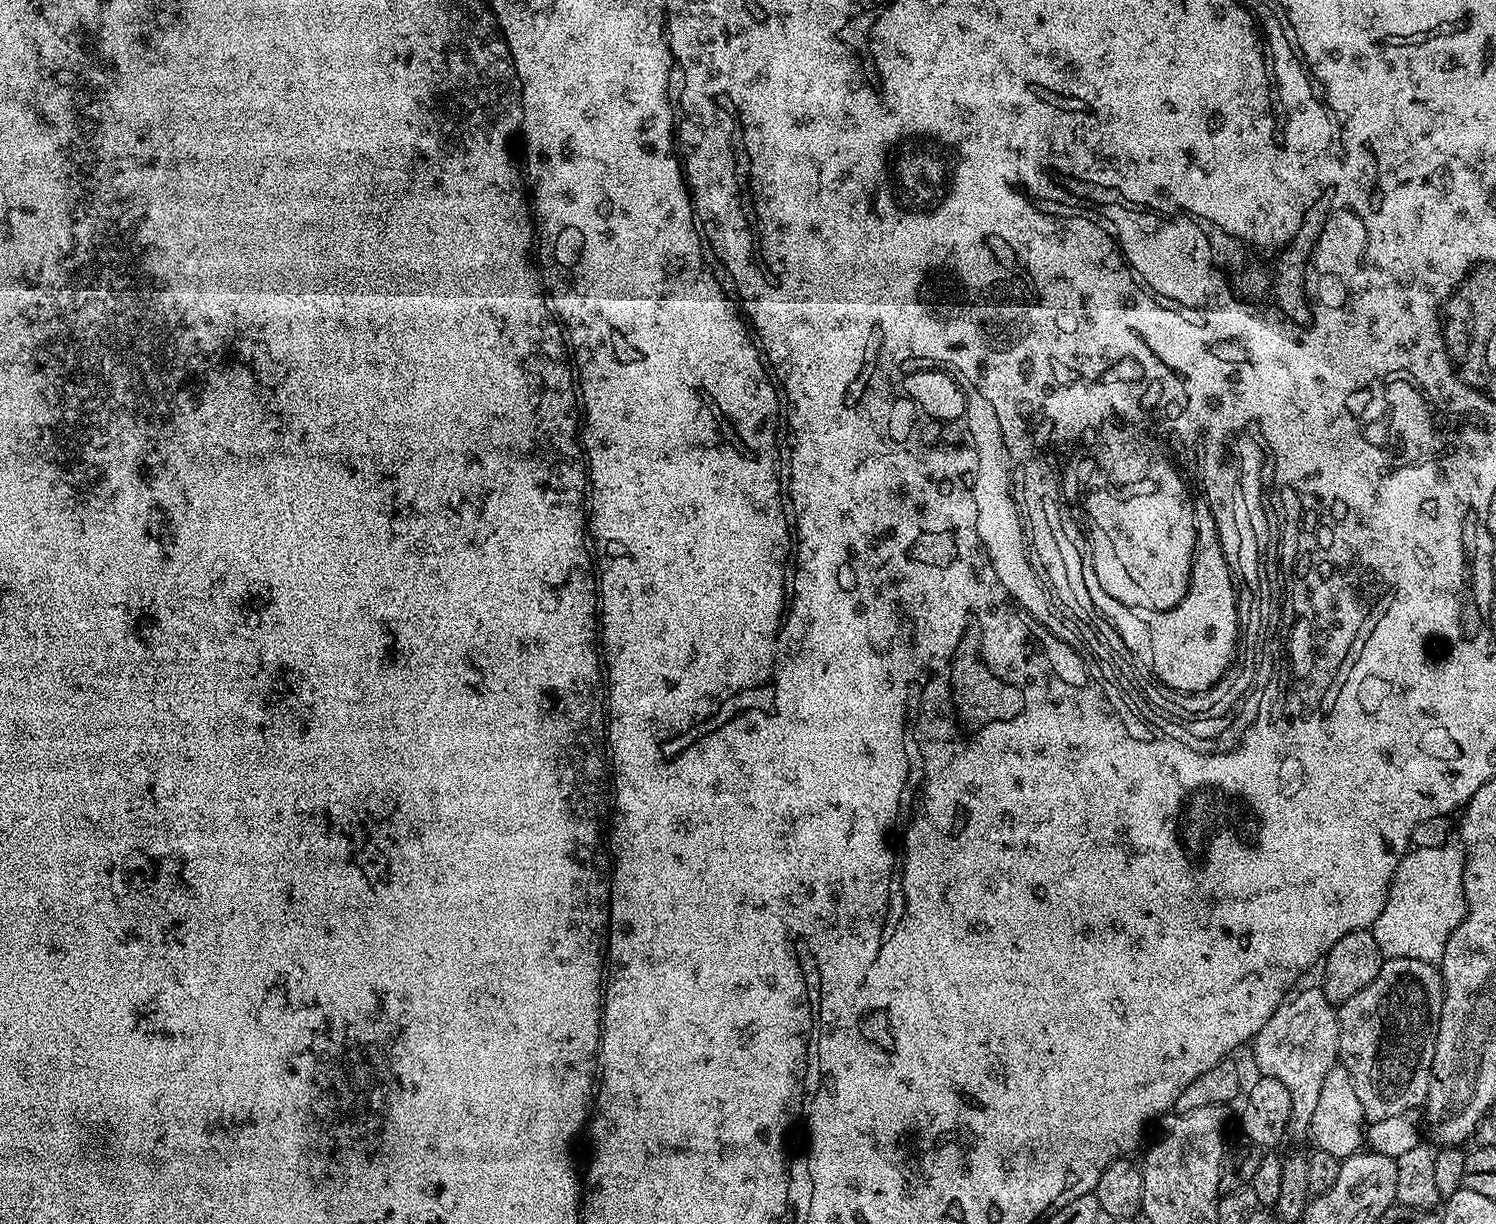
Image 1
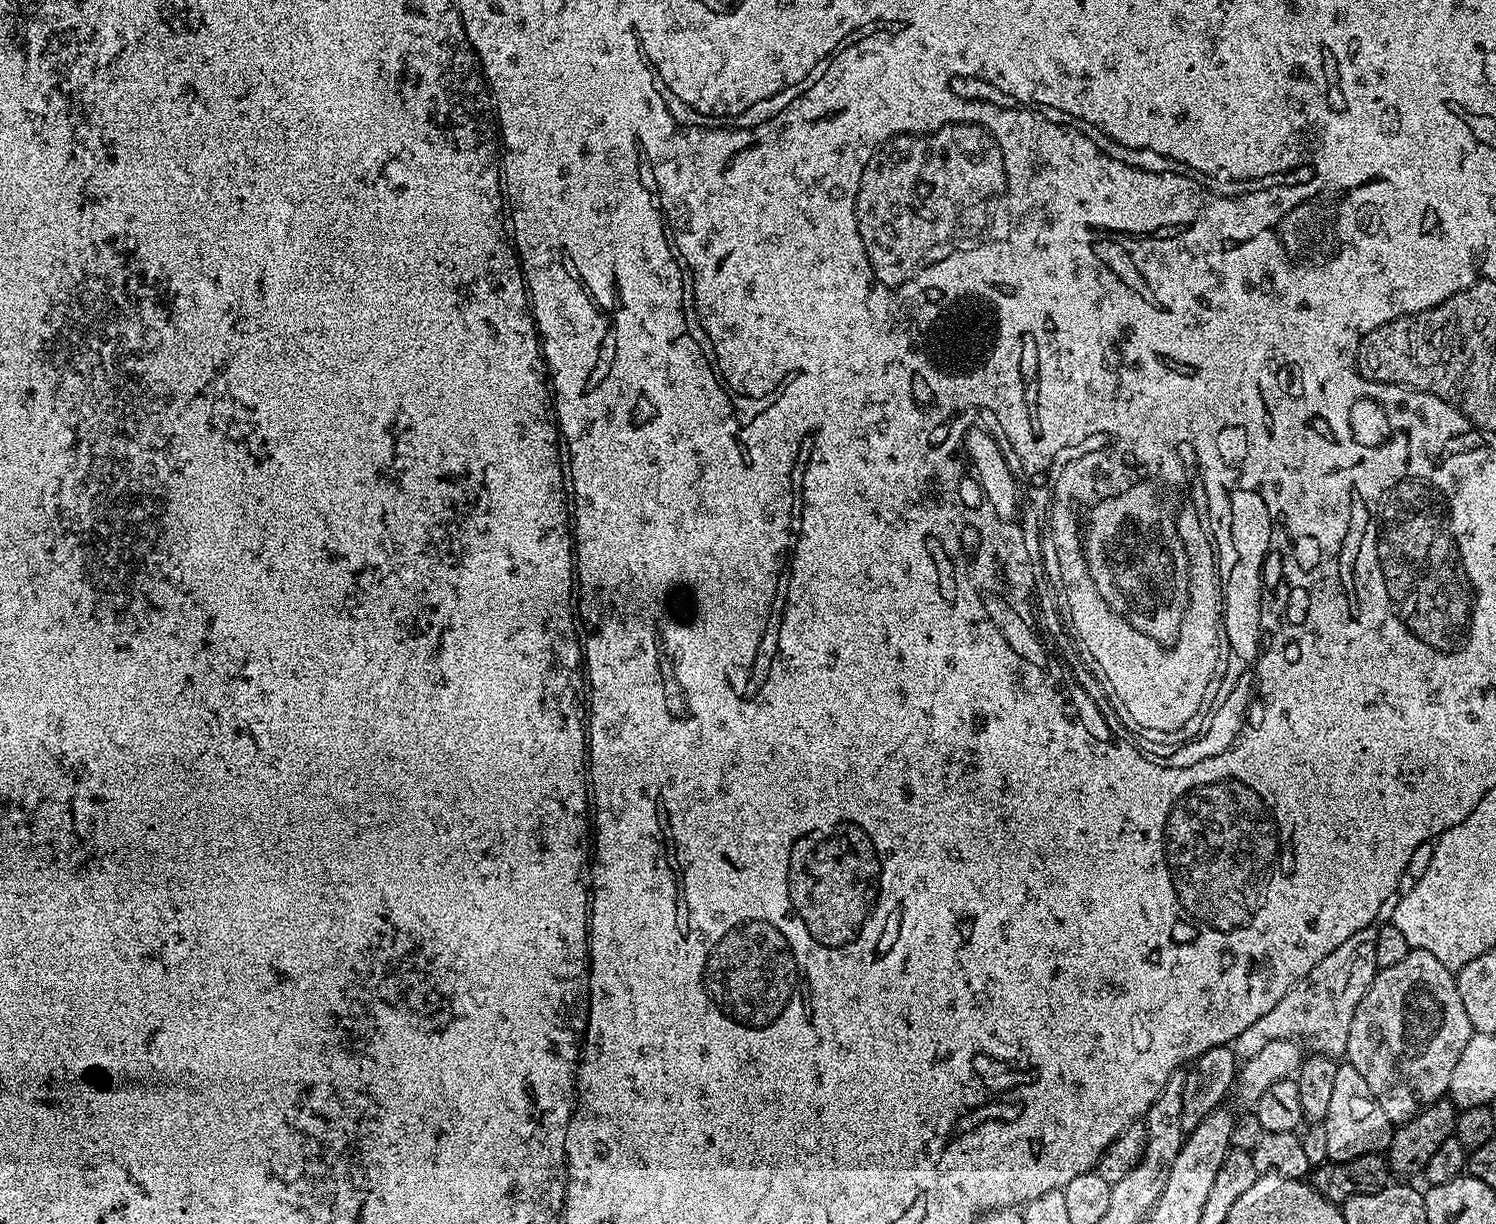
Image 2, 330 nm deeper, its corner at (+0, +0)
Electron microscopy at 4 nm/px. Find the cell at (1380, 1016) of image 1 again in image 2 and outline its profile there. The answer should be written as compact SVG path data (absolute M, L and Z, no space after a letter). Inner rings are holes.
M1413 948L1402 962L1379 969L1362 1002L1358 1002L1354 1022L1350 1022L1346 1060L1366 1078L1366 1086L1378 1098L1378 1106L1386 1110L1386 1118L1399 1126L1447 1093L1450 1074L1454 1074L1454 1066L1458 1066L1458 1058L1462 1058L1462 1050L1466 1050L1466 1042L1470 1042L1473 1034L1472 1023L1466 1018L1466 1009L1458 995L1453 969L1442 966L1434 954Z

